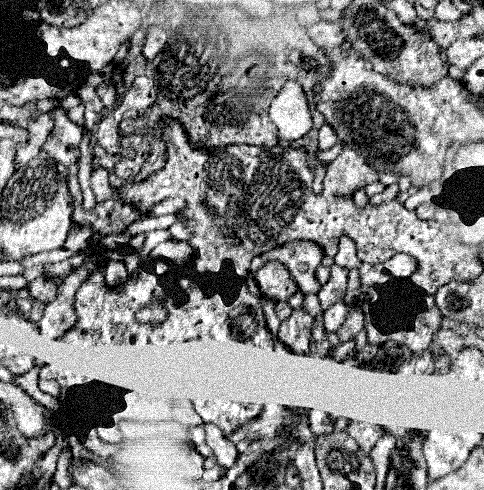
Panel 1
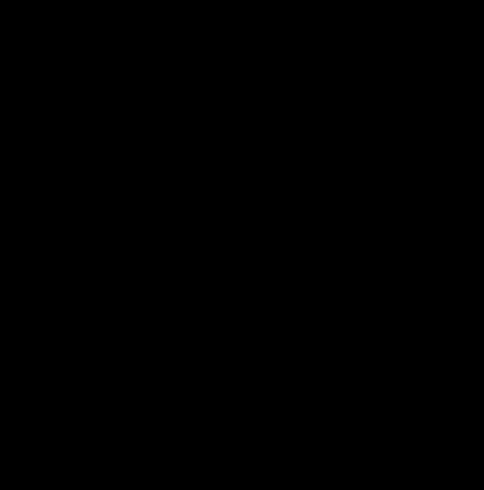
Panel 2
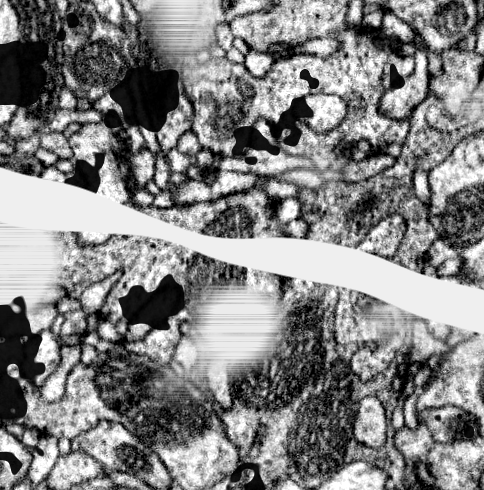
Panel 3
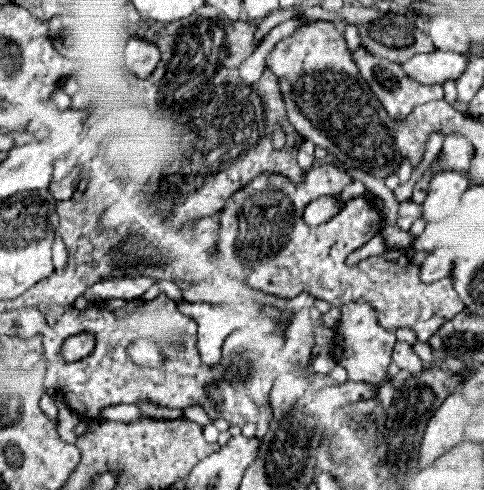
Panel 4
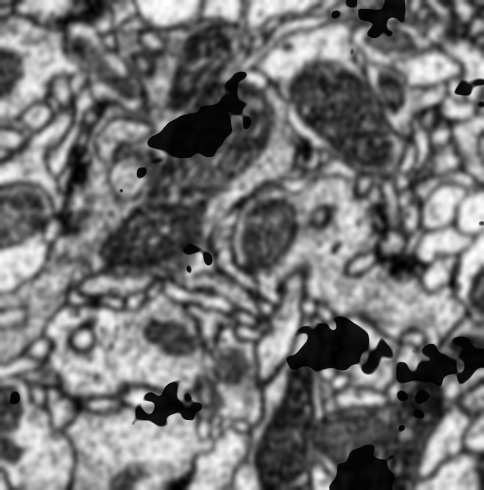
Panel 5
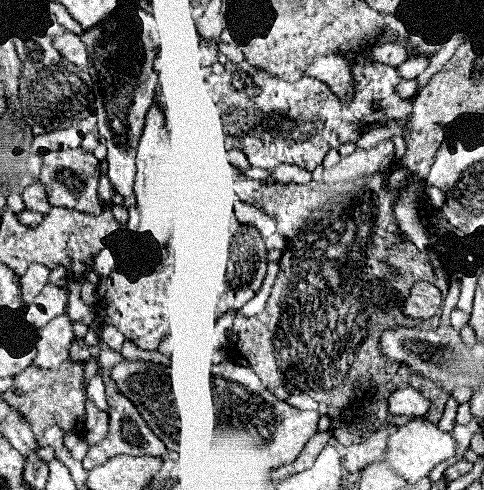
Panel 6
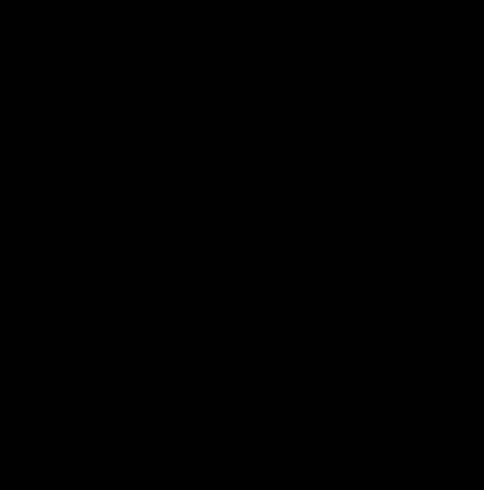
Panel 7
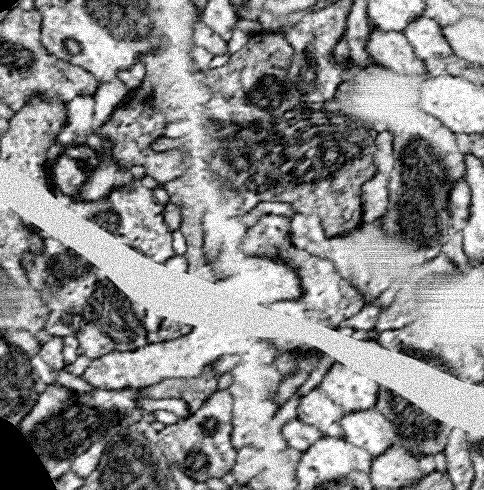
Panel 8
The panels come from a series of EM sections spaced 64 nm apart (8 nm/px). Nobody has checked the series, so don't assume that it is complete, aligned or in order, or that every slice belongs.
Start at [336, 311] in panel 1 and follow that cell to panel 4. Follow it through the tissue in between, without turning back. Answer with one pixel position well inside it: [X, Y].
[324, 364]

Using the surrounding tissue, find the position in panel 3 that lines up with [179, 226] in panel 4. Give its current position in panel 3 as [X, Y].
[305, 228]

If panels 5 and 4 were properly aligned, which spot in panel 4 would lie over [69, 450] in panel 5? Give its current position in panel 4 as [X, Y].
[74, 456]

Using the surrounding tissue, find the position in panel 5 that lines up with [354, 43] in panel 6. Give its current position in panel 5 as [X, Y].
[91, 405]

